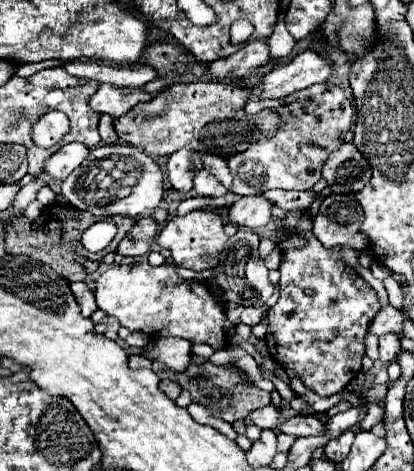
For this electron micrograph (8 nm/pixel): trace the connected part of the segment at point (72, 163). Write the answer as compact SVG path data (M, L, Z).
M69 143L55 155L51 155L43 165L43 175L49 175L51 179L65 181L89 155L89 149L79 143Z

